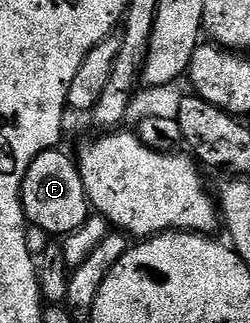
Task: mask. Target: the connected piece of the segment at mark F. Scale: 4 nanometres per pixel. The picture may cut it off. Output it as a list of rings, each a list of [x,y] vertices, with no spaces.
[[[55,147],[36,155],[36,159],[28,167],[22,184],[22,206],[30,225],[35,225],[51,235],[69,235],[81,227],[90,216],[92,206],[86,198],[82,176],[75,158],[61,153]]]

